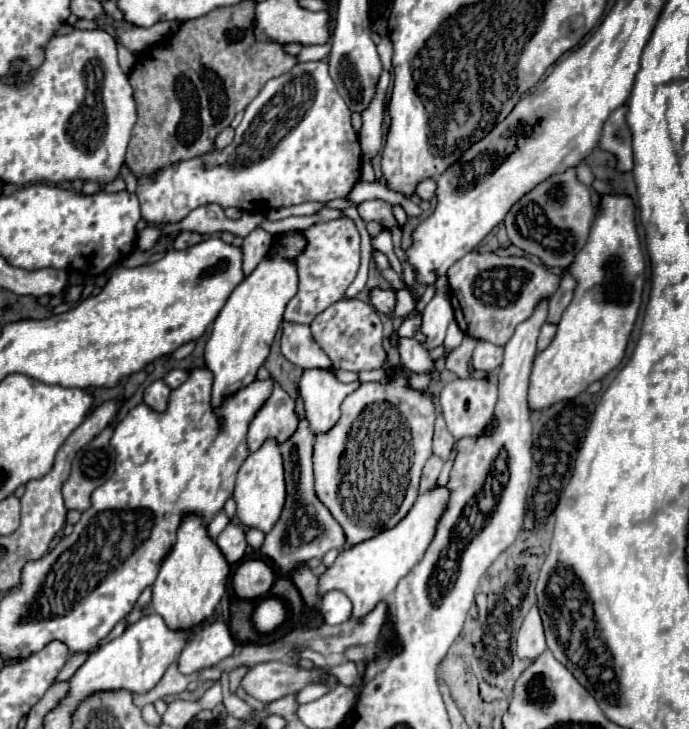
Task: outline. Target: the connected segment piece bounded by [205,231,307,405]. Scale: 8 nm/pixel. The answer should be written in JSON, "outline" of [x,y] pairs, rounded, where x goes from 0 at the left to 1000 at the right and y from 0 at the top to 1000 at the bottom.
{"outline":[[[440,317],[405,322],[385,355],[379,355],[373,369],[341,394],[327,421],[309,440],[306,462],[298,473],[298,501],[312,514],[309,556],[318,556],[329,542],[358,531],[373,520],[373,506],[385,498],[399,457],[411,440],[414,418],[431,402],[431,350],[437,350],[443,339],[446,328]]]}

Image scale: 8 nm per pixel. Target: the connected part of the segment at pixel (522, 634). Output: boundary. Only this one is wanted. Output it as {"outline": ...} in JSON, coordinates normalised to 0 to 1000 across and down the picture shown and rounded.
{"outline":[[[774,833],[765,846],[759,849],[759,857],[750,868],[750,898],[756,904],[776,904],[794,890],[791,885],[791,871],[788,871],[788,857],[779,833]]]}

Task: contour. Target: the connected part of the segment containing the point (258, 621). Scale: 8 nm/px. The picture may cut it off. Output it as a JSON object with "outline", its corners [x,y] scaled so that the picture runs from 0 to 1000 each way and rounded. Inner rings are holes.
{"outline":[[[385,819],[385,822],[376,822],[367,838],[367,857],[379,868],[390,868],[399,860],[405,860],[414,852],[414,846],[417,846],[414,830],[402,819]]]}

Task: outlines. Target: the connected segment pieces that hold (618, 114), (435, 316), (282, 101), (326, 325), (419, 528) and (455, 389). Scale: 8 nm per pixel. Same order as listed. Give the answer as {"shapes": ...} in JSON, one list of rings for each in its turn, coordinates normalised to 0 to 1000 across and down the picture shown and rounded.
{"shapes":[[[[898,147],[887,155],[887,160],[878,166],[875,185],[869,193],[869,202],[890,210],[896,215],[896,232],[898,235],[916,235],[919,232],[919,207],[916,207],[916,180],[907,169],[910,147]]],[[[637,380],[634,388],[634,405],[620,416],[620,421],[614,424],[611,432],[611,457],[617,460],[614,476],[620,481],[637,476],[646,465],[646,454],[649,446],[657,440],[657,424],[655,424],[655,413],[649,410],[649,380]]],[[[451,84],[431,86],[422,97],[385,114],[376,130],[358,144],[353,166],[341,177],[341,188],[332,202],[251,224],[222,240],[205,240],[199,246],[196,267],[202,270],[208,300],[234,309],[260,306],[280,287],[303,278],[315,278],[324,287],[344,284],[361,292],[388,292],[390,287],[408,287],[443,276],[475,278],[483,273],[501,273],[521,251],[521,235],[524,202],[509,174],[509,152],[478,106],[475,84]]],[[[495,410],[457,435],[451,443],[454,465],[478,487],[486,506],[538,509],[559,503],[562,484],[556,479],[556,451],[547,427],[521,410]]],[[[646,668],[623,671],[620,676],[605,682],[602,693],[597,695],[591,709],[576,723],[556,728],[547,737],[527,742],[527,745],[521,745],[521,748],[515,748],[504,756],[498,753],[492,759],[486,775],[478,778],[463,791],[463,816],[475,813],[480,808],[498,811],[512,827],[509,849],[515,849],[515,852],[527,849],[533,841],[538,841],[544,835],[544,830],[550,824],[559,822],[559,816],[570,813],[579,794],[588,791],[602,772],[608,772],[608,767],[614,764],[617,753],[623,750],[623,745],[631,734],[631,723],[634,723],[637,709],[646,701],[649,684],[652,684],[652,674]]],[[[660,520],[660,523],[652,523],[637,539],[640,569],[660,602],[692,597],[707,583],[716,567],[718,550],[721,550],[721,528],[716,528],[707,520]]]]}

